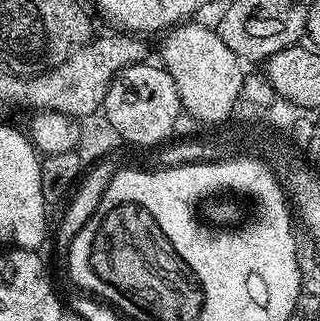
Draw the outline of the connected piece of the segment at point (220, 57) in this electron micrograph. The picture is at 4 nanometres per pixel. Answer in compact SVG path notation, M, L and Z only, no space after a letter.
M179 23L161 38L163 41L160 64L168 71L168 75L172 75L172 83L176 83L176 91L182 100L182 108L187 114L195 116L200 123L225 122L231 116L234 104L237 103L238 96L241 94L244 62L230 50L228 43L224 43L224 39L220 39L217 28L210 26L209 29L206 25L190 24L194 23Z

